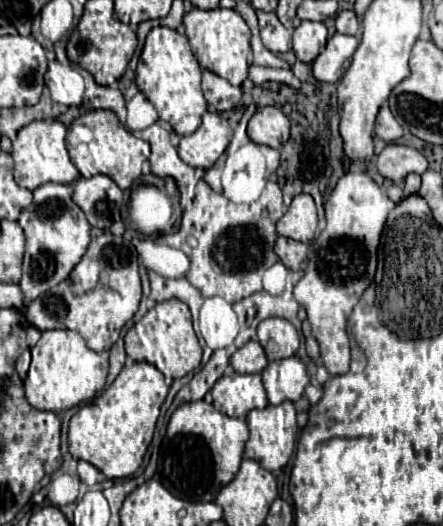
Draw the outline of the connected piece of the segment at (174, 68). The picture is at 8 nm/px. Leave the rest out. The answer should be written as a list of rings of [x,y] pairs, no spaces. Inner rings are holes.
[[[156,26],[148,32],[136,68],[136,84],[140,92],[144,92],[144,96],[154,104],[160,120],[168,122],[172,130],[180,136],[192,134],[200,126],[200,118],[206,112],[206,100],[202,96],[200,76],[202,68],[196,56],[192,54],[186,36],[178,34],[168,26]]]

